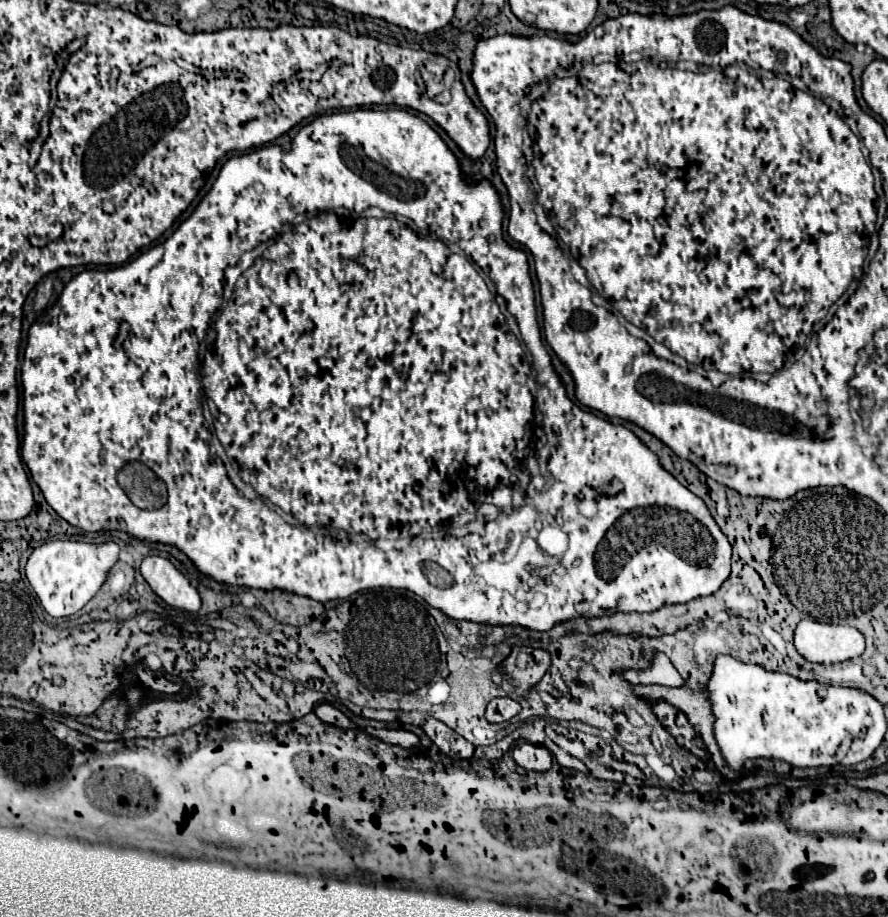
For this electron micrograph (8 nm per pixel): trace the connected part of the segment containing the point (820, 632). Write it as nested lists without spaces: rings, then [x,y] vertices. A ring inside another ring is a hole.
[[[801,621],[795,629],[795,649],[811,663],[831,665],[859,657],[865,651],[865,639],[849,625]]]

